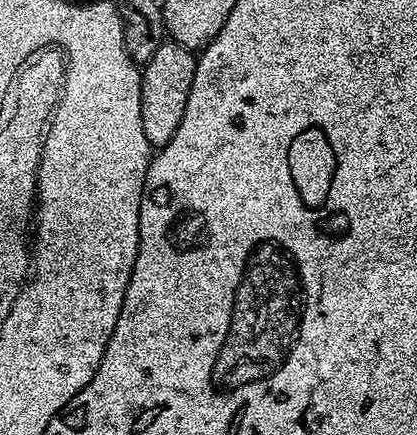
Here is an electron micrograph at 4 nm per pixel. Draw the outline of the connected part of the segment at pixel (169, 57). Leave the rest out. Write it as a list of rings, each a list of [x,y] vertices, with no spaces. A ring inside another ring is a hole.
[[[163,42],[160,50],[156,50],[156,54],[152,54],[152,58],[141,69],[140,122],[144,122],[144,138],[148,138],[151,149],[163,148],[172,134],[176,134],[176,126],[180,126],[180,118],[184,118],[184,106],[188,106],[188,94],[192,90],[192,78],[197,65],[195,53],[191,49],[173,42]]]

